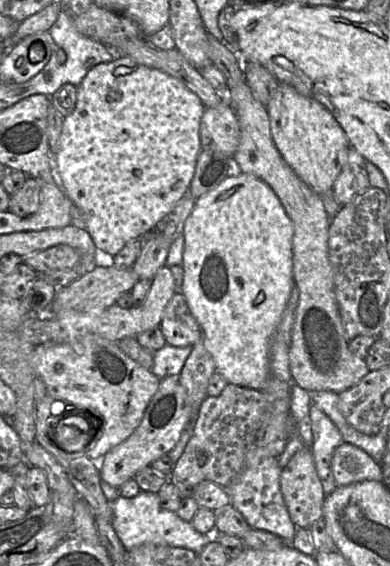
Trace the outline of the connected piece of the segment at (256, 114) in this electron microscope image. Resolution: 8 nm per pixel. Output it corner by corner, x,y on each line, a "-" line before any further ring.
246,79
234,89
227,89
226,97
226,102
234,108
240,126
240,142
233,155
234,170
252,174
268,184
281,201
294,227
293,276
299,291
299,301
289,349
292,383
308,392
329,391
340,394
358,384
370,370
364,360
349,350
349,342
344,338
329,259
330,218
325,211
322,195
304,183
282,158
271,135
267,107
253,97

